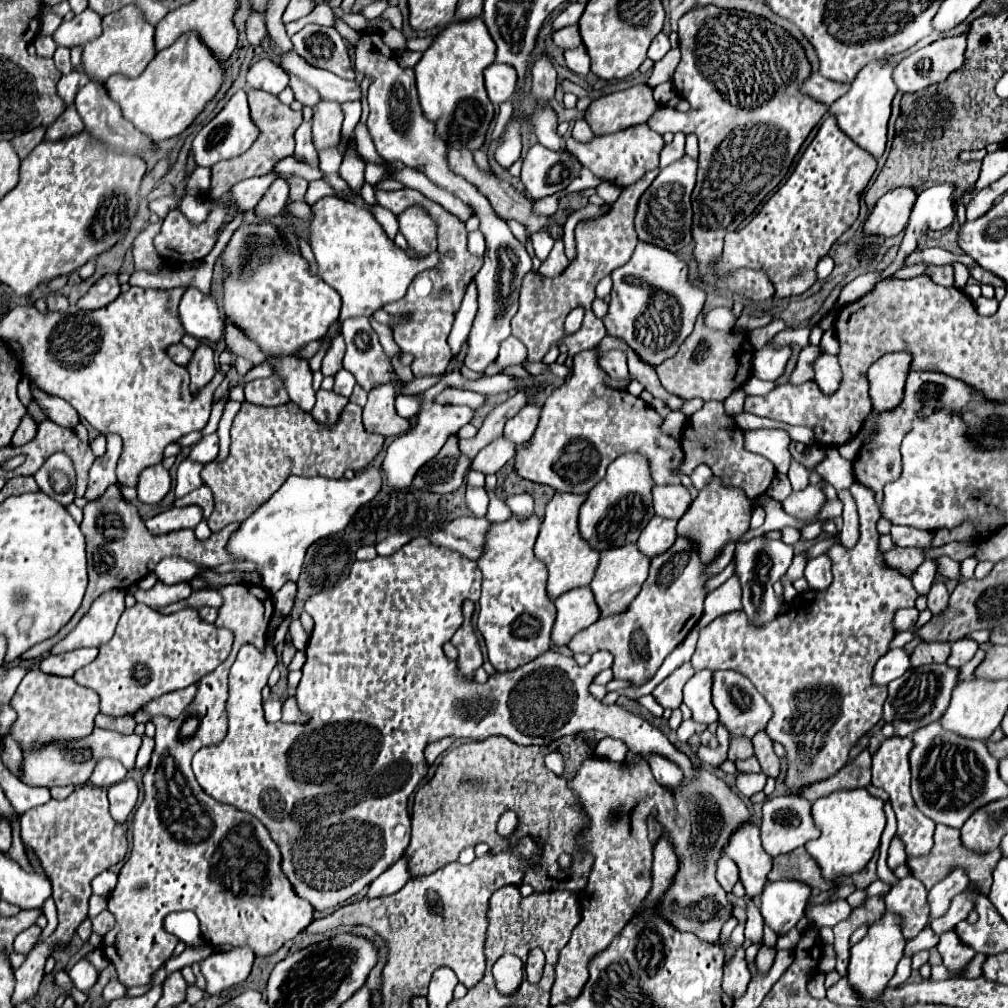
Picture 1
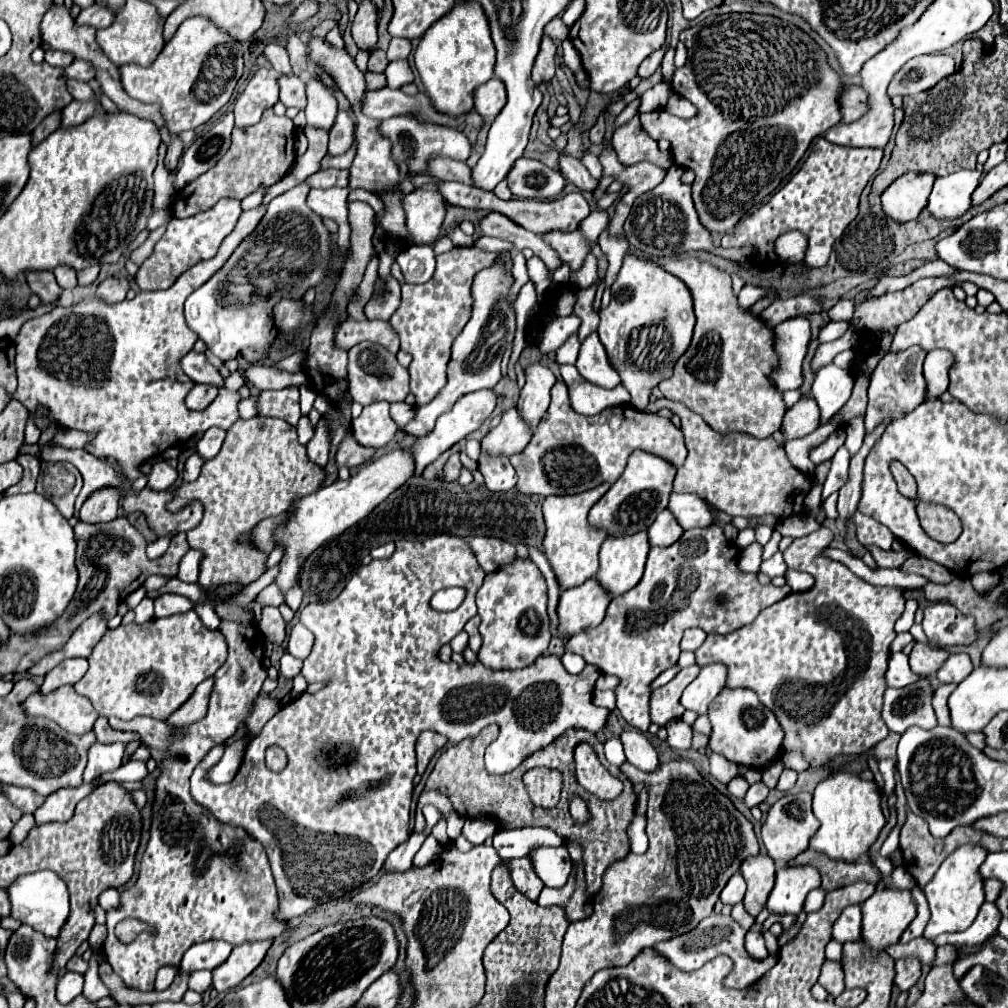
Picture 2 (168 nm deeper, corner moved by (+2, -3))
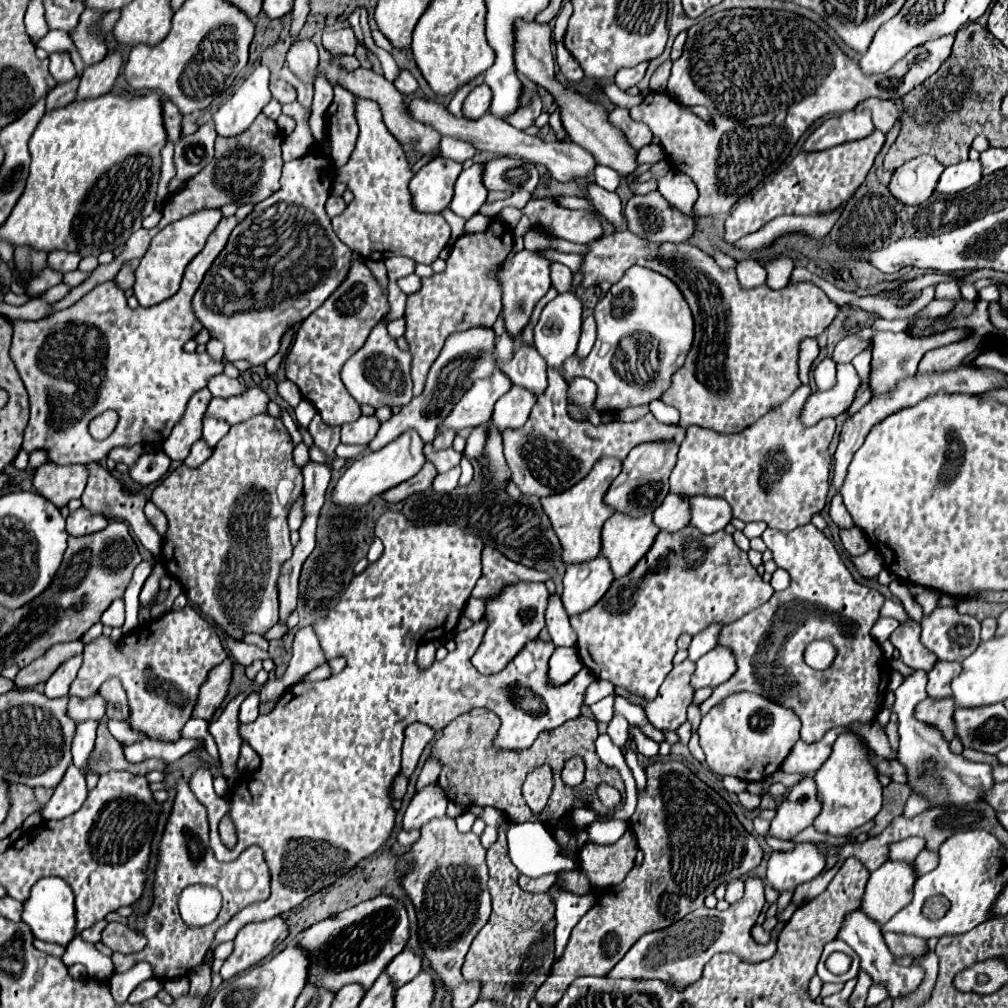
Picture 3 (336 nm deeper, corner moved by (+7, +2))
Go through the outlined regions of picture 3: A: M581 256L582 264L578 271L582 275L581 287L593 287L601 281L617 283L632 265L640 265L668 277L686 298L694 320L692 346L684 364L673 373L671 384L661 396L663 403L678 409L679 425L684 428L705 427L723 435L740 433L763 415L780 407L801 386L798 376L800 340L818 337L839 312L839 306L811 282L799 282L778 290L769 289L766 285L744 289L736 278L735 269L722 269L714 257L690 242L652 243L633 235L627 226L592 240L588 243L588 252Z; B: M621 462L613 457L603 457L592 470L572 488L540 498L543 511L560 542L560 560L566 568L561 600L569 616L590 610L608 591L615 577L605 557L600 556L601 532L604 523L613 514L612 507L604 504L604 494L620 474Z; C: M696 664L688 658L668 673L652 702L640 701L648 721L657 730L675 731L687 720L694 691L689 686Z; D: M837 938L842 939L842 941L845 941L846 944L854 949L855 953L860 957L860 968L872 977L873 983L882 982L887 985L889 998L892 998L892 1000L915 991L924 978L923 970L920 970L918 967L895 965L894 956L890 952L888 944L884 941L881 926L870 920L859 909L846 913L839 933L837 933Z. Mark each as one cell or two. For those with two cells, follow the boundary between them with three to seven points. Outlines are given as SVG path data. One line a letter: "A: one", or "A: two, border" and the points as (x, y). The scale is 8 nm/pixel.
A: one
B: two, border (599, 554), (587, 561), (567, 566)
C: one
D: one

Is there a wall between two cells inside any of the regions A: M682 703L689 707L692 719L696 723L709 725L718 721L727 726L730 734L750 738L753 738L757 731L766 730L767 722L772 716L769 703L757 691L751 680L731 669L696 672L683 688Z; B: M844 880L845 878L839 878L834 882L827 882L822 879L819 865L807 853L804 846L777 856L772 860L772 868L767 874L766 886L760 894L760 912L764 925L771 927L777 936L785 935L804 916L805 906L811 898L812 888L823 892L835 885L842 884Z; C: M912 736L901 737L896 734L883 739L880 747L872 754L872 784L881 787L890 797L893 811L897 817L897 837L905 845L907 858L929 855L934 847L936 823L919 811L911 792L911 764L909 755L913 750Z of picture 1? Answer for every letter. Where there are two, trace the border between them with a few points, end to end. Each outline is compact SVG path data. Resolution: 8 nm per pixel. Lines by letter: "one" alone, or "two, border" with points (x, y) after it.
A: two, border (713, 672), (711, 675), (711, 702), (718, 715), (718, 720)
B: two, border (766, 884), (777, 879), (799, 879), (811, 888)
C: one

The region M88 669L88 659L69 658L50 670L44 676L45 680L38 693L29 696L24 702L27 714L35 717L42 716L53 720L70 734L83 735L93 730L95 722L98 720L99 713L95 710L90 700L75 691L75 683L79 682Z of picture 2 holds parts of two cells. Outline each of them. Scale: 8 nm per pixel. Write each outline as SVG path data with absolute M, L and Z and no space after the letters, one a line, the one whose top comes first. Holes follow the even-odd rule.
M69 658L59 664L53 670L50 670L44 676L45 680L40 688L46 695L65 685L75 685L79 682L88 669L88 659L86 658Z
M74 685L62 686L58 690L55 690L55 692L47 695L42 693L42 691L34 693L25 700L24 708L27 714L53 720L54 723L59 724L66 732L77 735L88 734L89 731L92 731L99 717L99 713L97 713L90 700L82 694L77 693Z

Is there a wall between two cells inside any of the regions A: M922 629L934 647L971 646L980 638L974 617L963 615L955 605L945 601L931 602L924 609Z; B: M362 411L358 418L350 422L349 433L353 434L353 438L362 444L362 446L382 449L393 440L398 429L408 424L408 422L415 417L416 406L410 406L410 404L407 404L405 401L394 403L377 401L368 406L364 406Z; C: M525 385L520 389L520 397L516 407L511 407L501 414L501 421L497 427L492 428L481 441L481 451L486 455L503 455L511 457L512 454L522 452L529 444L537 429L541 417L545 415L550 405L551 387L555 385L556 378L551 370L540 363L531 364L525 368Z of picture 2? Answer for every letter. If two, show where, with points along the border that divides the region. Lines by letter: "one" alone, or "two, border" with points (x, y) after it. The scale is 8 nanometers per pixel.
A: one
B: two, border (390, 403), (389, 417), (398, 428)
C: two, border (517, 407), (518, 413), (533, 431)

